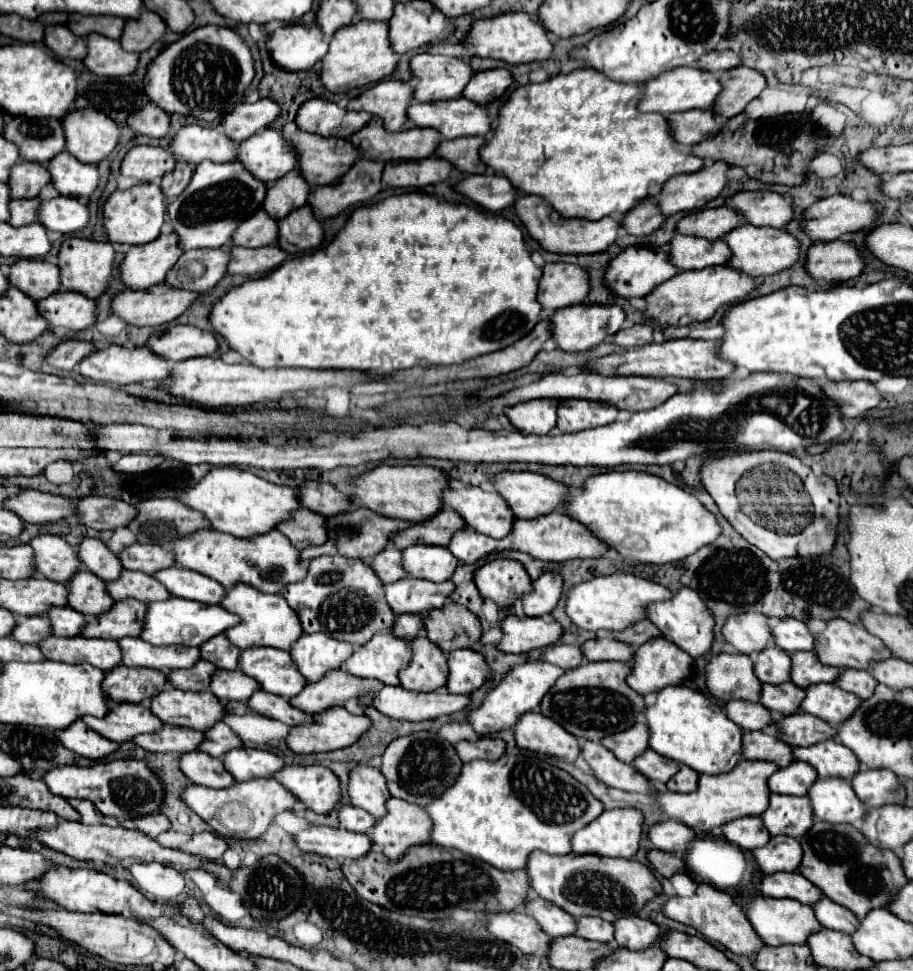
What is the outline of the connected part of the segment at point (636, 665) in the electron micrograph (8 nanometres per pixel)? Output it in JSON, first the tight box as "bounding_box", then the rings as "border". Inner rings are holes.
{"bounding_box":[627,638,693,692],"border":[[[653,638],[637,648],[627,684],[639,692],[659,692],[665,686],[679,686],[691,676],[693,658],[665,638]]]}

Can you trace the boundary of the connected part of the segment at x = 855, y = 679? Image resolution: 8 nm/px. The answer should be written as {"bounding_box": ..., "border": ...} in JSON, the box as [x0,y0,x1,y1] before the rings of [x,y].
{"bounding_box":[835,670,879,700],"border":[[[843,670],[835,684],[841,686],[843,690],[855,692],[859,698],[867,700],[867,698],[871,698],[871,692],[875,692],[875,686],[879,682],[869,672],[863,672],[863,670]]]}

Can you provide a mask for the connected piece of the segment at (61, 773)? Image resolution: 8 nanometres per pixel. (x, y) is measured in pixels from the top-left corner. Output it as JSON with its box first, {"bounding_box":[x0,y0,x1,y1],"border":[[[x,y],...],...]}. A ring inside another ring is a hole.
{"bounding_box":[45,760,165,824],"border":[[[113,760],[95,766],[55,766],[45,774],[47,788],[63,798],[91,800],[103,816],[113,816],[119,824],[131,822],[145,814],[155,814],[165,804],[165,788],[159,776],[143,760]]]}

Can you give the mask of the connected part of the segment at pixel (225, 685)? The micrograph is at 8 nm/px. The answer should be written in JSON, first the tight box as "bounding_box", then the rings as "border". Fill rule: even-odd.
{"bounding_box":[209,670,259,702],"border":[[[219,670],[211,678],[209,688],[219,700],[231,702],[231,700],[249,700],[253,692],[259,690],[259,682],[245,676],[241,670]]]}

